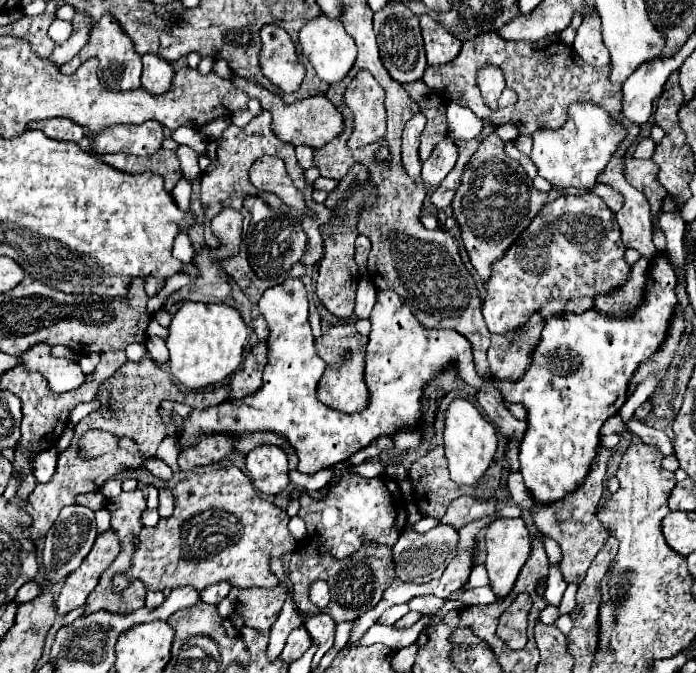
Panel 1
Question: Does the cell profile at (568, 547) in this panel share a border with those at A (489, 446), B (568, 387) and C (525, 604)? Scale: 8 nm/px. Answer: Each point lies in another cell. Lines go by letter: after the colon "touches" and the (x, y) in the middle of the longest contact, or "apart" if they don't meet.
A: apart
B: touches (576, 489)
C: apart

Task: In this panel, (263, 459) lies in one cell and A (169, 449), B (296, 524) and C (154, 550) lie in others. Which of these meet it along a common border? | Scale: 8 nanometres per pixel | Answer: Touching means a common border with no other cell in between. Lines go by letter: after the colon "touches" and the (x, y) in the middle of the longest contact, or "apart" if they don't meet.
A: apart
B: apart
C: touches (256, 489)

